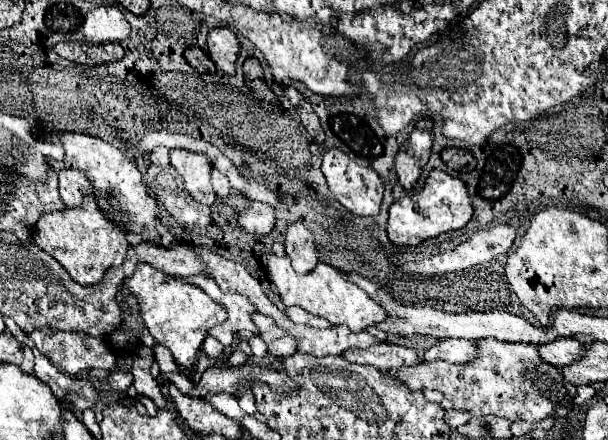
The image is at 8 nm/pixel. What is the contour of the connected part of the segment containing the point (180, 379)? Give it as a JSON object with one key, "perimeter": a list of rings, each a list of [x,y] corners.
{"perimeter":[[[178,372],[160,374],[160,378],[162,378],[164,382],[172,382],[172,384],[176,384],[176,388],[180,388],[184,394],[186,394],[186,392],[190,392],[190,390],[194,388],[194,382],[192,382],[188,376],[184,376],[184,374],[178,374]]]}

